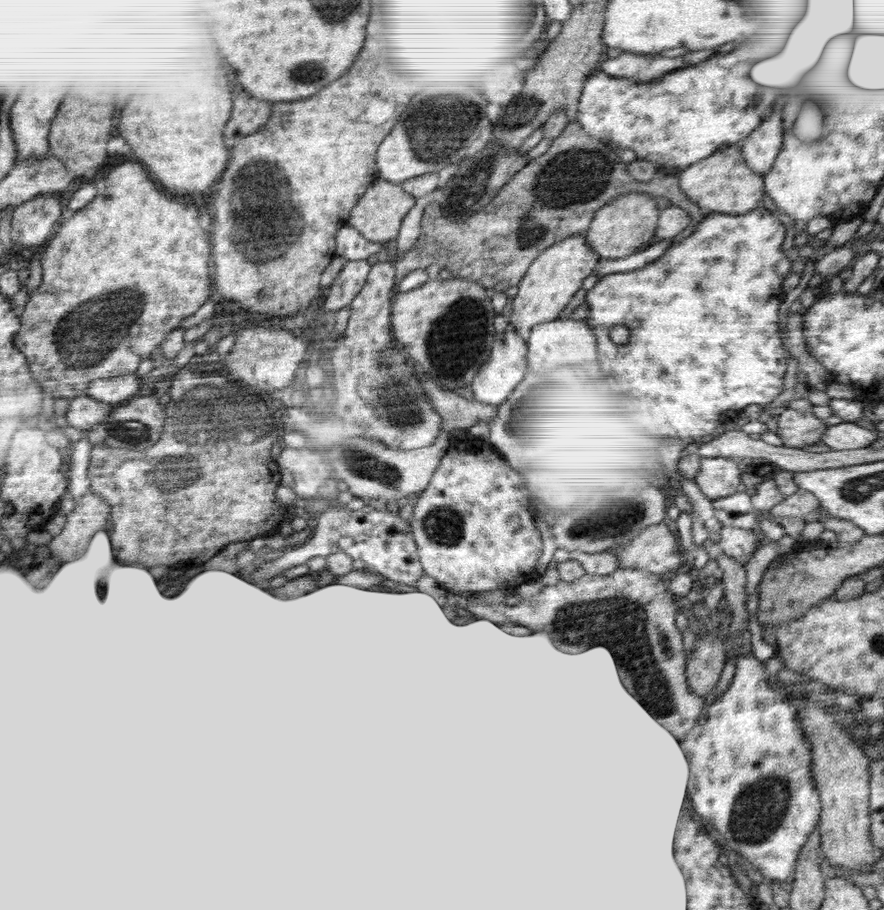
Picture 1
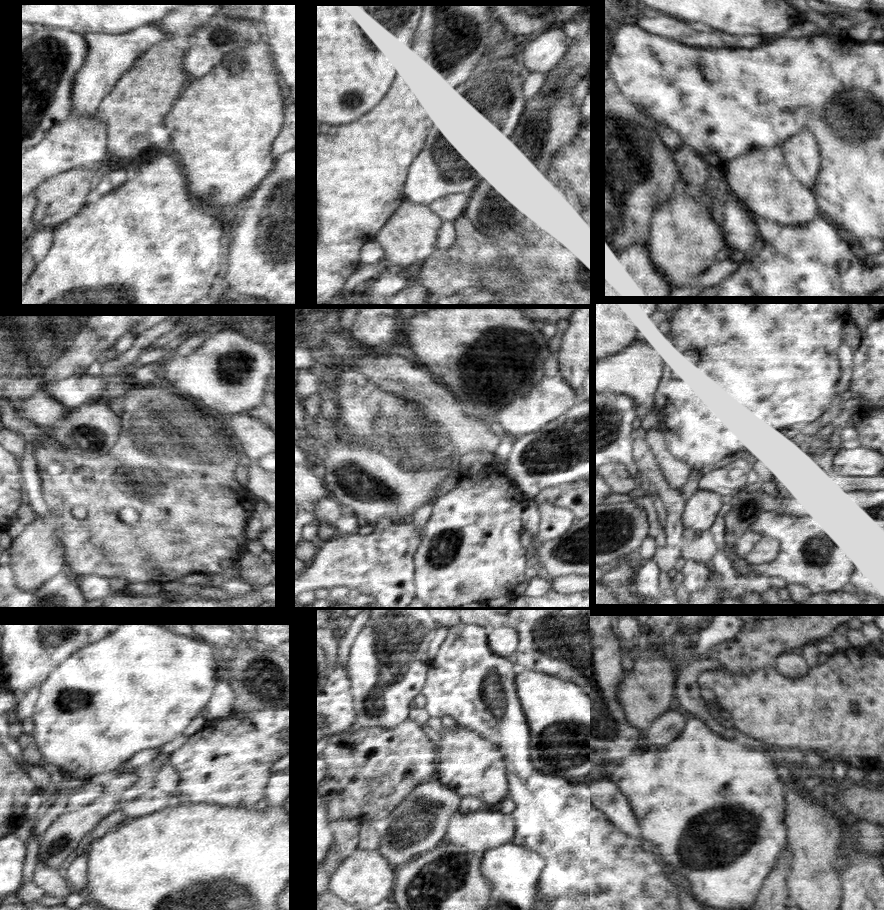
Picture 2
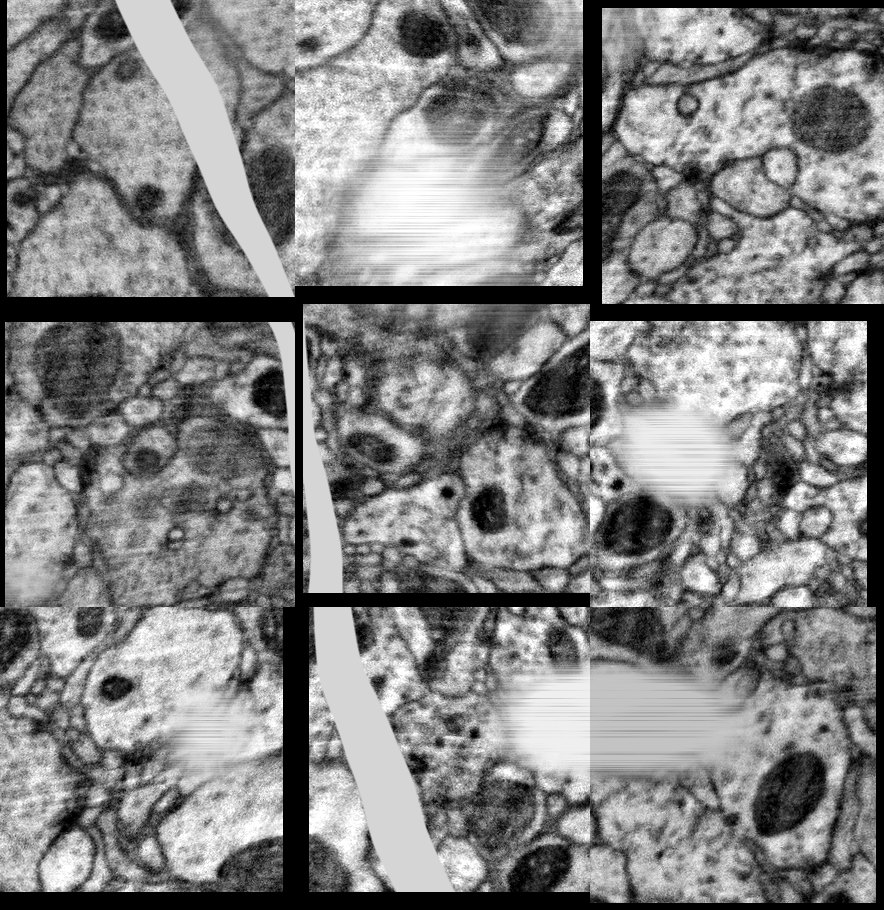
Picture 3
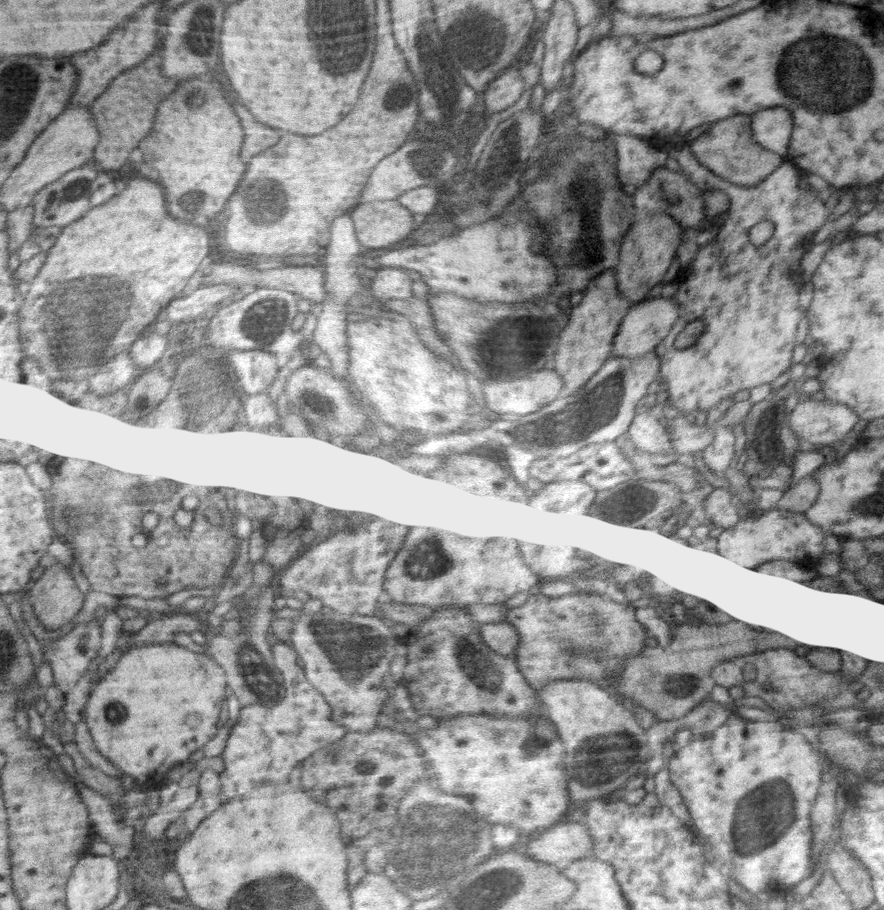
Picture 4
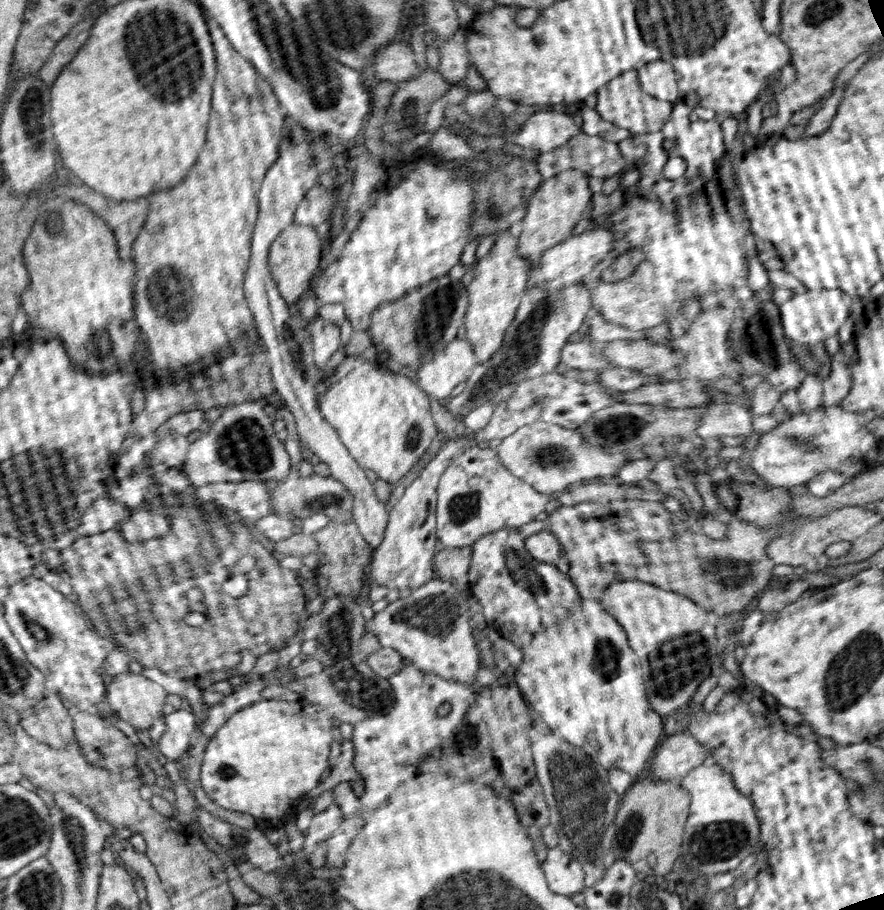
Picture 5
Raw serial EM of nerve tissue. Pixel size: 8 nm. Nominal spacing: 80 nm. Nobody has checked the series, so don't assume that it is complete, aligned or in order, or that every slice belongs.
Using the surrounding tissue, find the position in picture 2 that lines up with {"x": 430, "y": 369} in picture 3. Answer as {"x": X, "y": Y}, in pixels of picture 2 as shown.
{"x": 424, "y": 401}

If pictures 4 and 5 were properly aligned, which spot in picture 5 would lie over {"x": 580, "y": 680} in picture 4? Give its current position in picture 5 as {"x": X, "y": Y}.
{"x": 629, "y": 579}

